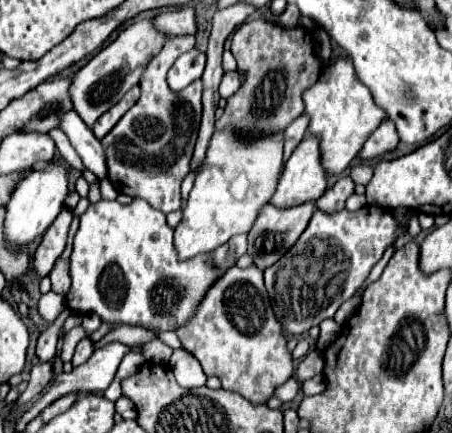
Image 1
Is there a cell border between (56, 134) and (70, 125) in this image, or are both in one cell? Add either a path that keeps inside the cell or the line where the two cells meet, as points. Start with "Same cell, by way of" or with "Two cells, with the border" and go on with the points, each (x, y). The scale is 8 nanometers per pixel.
Two cells, with the border (58, 127), (69, 137), (71, 145), (73, 145), (79, 157), (83, 160), (83, 165), (86, 168)

